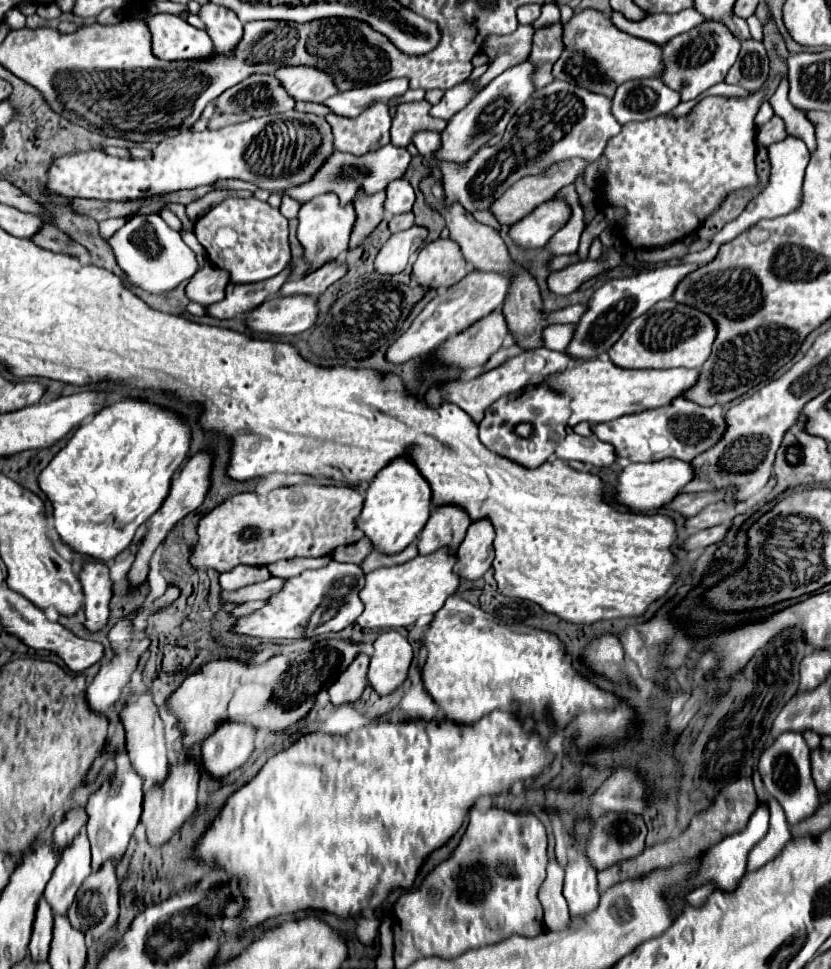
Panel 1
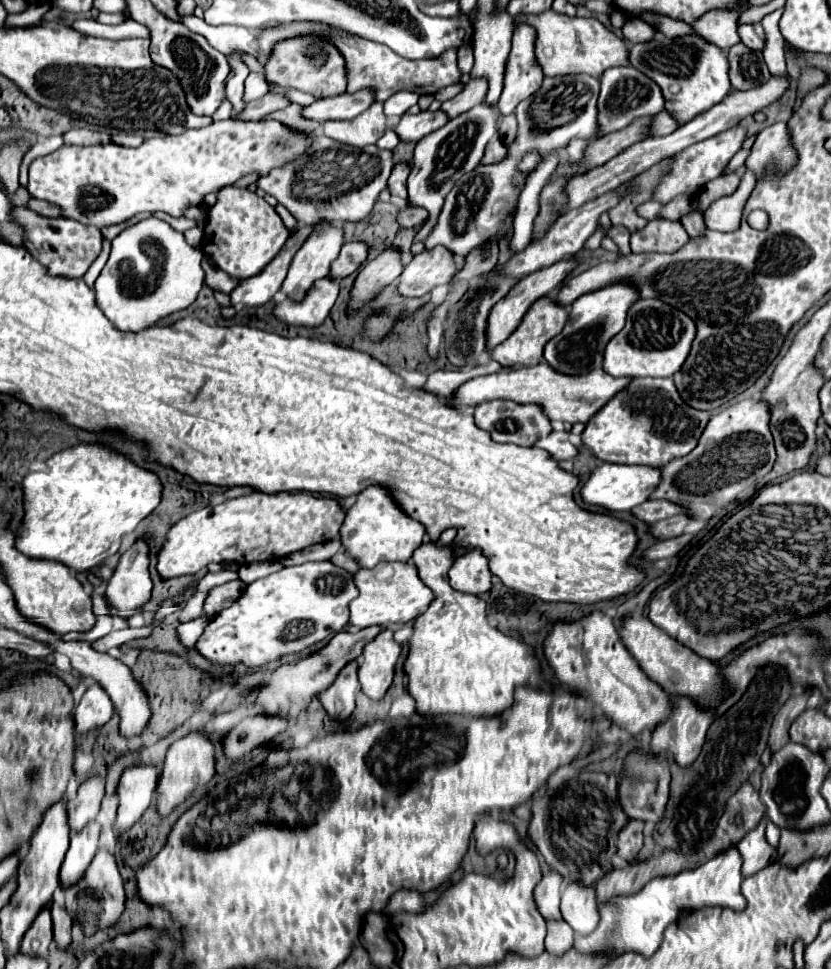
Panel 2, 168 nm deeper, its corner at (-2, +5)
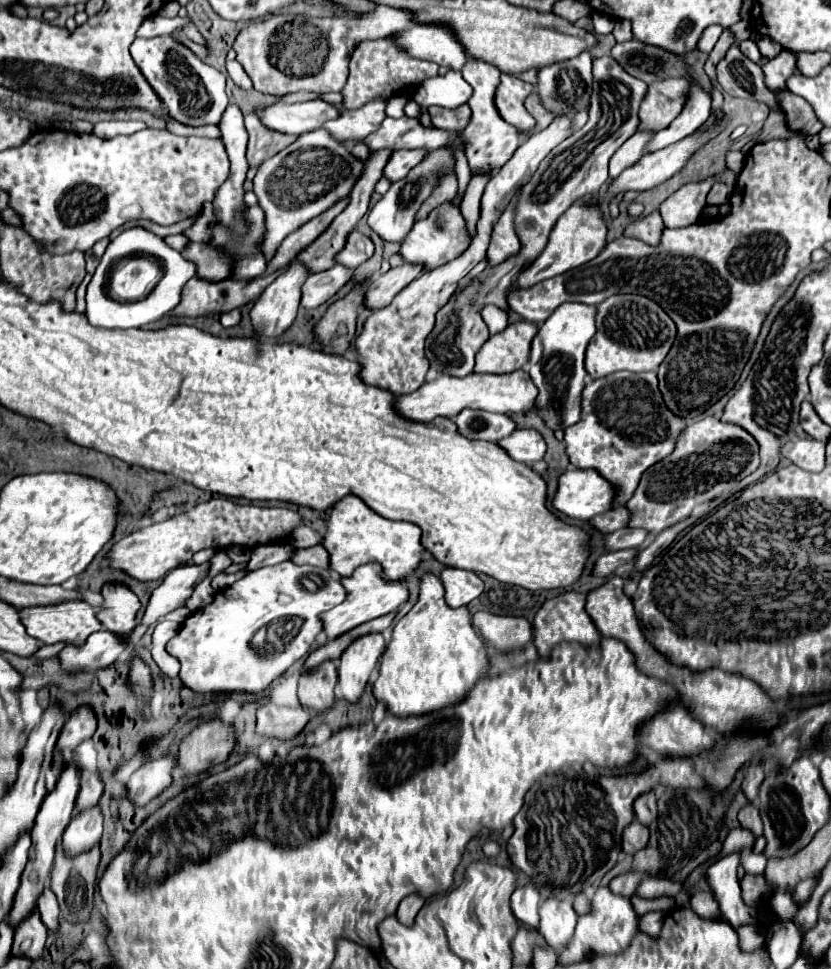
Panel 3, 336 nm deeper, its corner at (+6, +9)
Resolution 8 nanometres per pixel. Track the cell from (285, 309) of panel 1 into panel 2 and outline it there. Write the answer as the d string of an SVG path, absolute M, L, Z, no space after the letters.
M333 277L319 279L309 289L309 295L301 303L293 303L291 299L283 299L275 307L275 315L291 325L319 325L329 315L335 299L339 295L339 283Z

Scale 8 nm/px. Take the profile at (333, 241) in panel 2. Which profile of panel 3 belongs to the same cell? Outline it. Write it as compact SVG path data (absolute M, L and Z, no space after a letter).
M295 259L287 265L287 269L271 285L265 287L265 291L257 299L255 307L251 309L253 327L257 329L261 339L275 341L275 337L281 335L293 323L293 319L297 315L297 309L299 309L299 301L301 301L301 287L303 287L307 277L309 277L309 267L305 267L305 263Z

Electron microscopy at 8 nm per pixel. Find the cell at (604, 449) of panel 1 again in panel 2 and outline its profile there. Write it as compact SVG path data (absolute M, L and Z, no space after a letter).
M551 431L545 439L539 439L535 443L535 447L545 449L555 461L575 457L579 445L581 445L579 437L573 437L569 431Z

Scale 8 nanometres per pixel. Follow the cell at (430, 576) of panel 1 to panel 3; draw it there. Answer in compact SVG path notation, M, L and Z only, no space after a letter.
M377 563L357 567L357 571L353 575L341 577L341 585L347 591L347 599L341 605L337 605L337 607L333 607L321 615L321 619L325 623L327 639L335 639L335 637L351 631L353 627L365 623L365 621L371 621L375 617L397 611L409 599L409 591L403 585L403 581L401 583L389 583L389 579L381 579L381 567L377 567Z

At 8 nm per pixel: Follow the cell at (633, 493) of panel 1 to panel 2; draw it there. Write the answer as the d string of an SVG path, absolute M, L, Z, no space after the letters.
M599 465L599 467L593 469L591 477L585 481L579 495L587 505L597 505L597 507L603 507L611 513L629 511L629 509L641 505L643 501L647 501L647 497L651 495L651 491L659 483L659 477L661 477L661 469L653 469L653 467L643 467L643 465Z

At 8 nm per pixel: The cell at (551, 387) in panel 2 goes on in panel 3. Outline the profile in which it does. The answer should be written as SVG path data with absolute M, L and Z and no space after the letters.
M523 369L509 373L509 375L471 373L471 375L461 377L461 379L443 375L435 381L423 383L417 391L413 391L409 395L399 395L395 407L407 419L423 421L423 423L433 421L435 417L441 417L441 415L455 417L465 407L483 409L483 411L491 411L491 413L525 413L525 411L539 413L539 409L537 409L537 387L529 379L529 373L525 373Z

